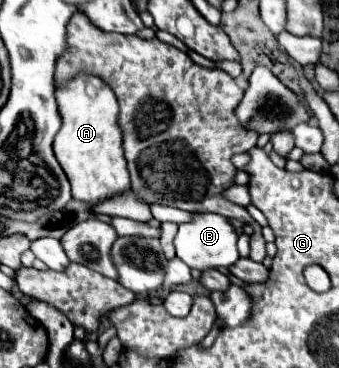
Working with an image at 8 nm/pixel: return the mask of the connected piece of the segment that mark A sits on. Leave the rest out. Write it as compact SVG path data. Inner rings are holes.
M78 73L66 83L56 83L54 97L62 117L62 129L54 137L54 155L72 185L72 197L96 203L128 191L130 177L118 127L118 101L112 89L96 75Z

